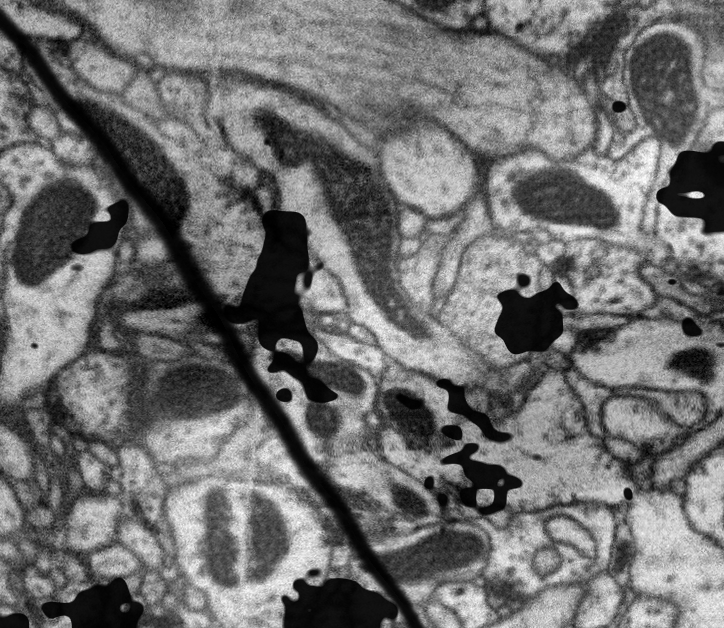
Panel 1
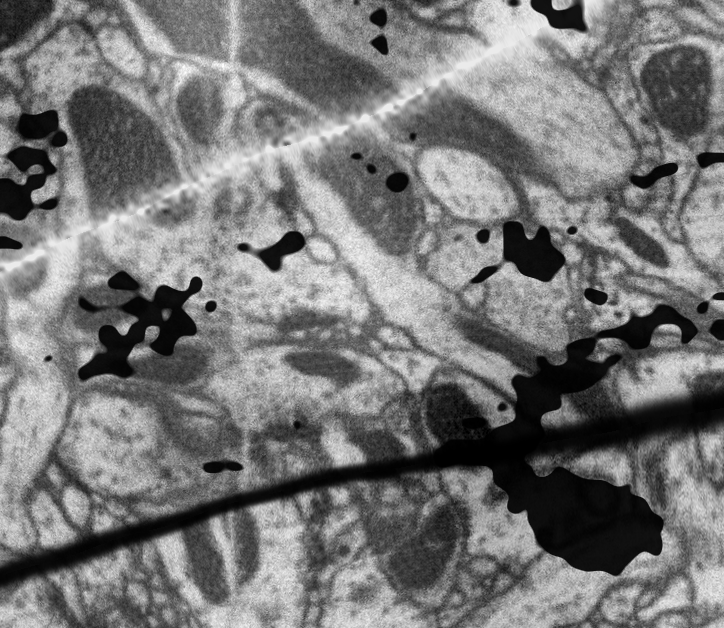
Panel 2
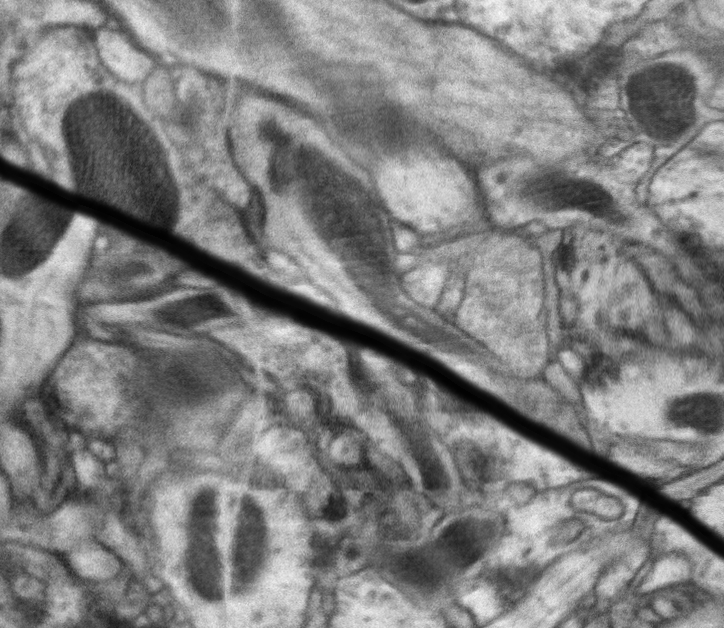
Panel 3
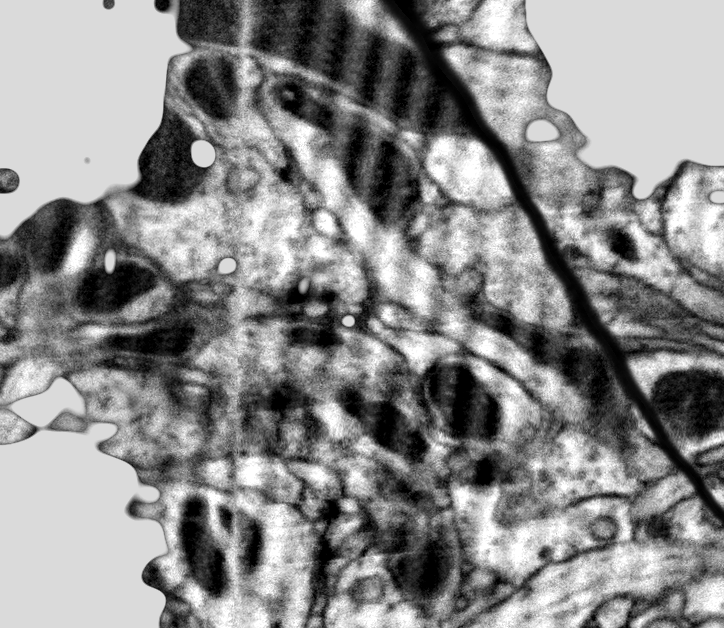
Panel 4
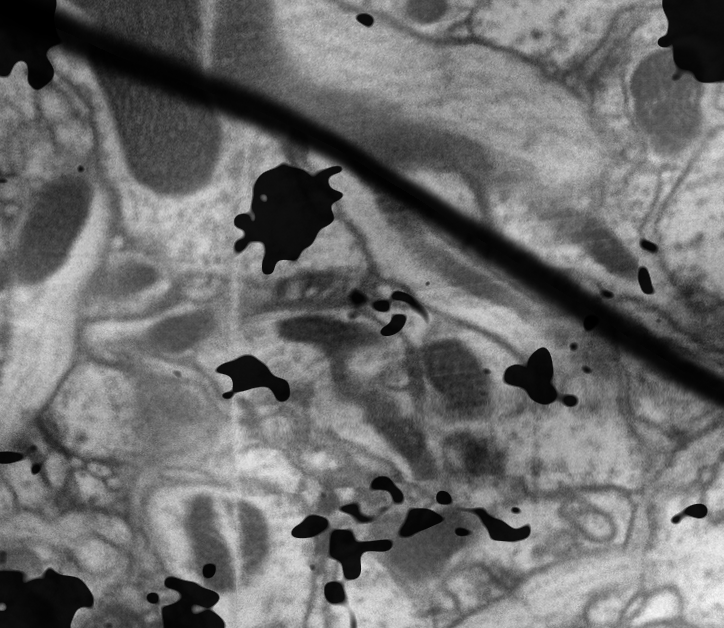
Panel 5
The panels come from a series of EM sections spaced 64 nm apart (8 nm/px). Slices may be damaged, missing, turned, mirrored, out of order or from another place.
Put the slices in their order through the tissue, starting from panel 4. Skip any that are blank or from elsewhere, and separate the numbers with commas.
4, 2, 5, 3, 1

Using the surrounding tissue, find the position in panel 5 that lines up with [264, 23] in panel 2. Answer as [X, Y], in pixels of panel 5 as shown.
[241, 60]

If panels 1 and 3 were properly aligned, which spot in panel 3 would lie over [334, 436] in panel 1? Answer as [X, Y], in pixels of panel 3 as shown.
[374, 393]

